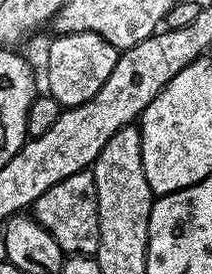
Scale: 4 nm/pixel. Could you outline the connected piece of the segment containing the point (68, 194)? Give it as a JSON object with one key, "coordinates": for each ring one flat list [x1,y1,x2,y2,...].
{"coordinates":[[86,169,79,173,71,173,71,177,63,177,59,185,51,185,43,197,33,202,31,208,33,220,69,255,96,256,99,249,99,205,95,197,95,177,92,170]]}

